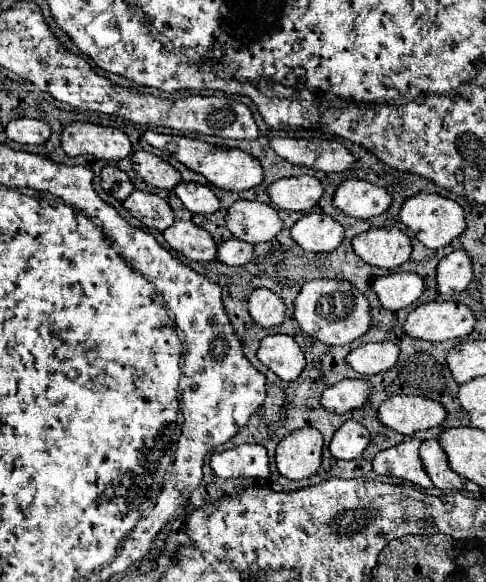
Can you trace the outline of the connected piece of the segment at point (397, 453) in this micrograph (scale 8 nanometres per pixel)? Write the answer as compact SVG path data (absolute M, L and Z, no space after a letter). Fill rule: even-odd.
M409 438L393 448L379 452L373 458L373 470L377 474L409 480L419 488L433 488L433 482L427 476L425 466L419 458L419 446L421 446L421 440Z

